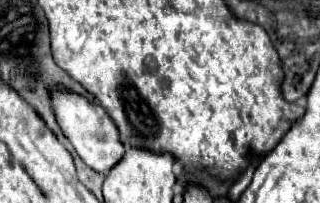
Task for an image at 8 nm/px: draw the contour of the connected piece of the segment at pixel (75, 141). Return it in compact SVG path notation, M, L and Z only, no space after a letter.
M53 90L53 108L57 116L57 124L61 126L65 138L73 144L79 158L95 172L107 174L125 154L123 144L119 142L119 134L115 130L115 124L111 118L107 118L107 112L97 104L89 102L79 94L71 94L65 90Z

